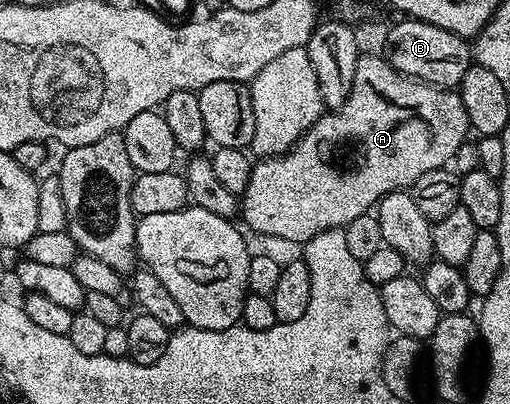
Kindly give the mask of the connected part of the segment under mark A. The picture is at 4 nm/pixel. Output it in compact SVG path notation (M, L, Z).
M361 53L357 60L357 68L354 69L353 88L350 89L350 94L346 96L344 106L321 114L317 122L286 153L261 157L253 165L252 175L242 195L242 218L244 214L245 224L256 234L265 234L268 238L281 238L284 242L306 243L314 236L318 236L323 230L343 228L350 224L350 220L358 220L358 216L369 213L376 203L391 190L411 188L418 180L418 176L422 176L431 170L447 167L451 163L448 161L457 157L458 144L466 141L469 137L467 134L470 134L470 127L466 108L455 89L431 86L429 82L419 82L416 78L411 78L410 75L394 69L388 63L387 57L380 55L379 58L376 54Z

